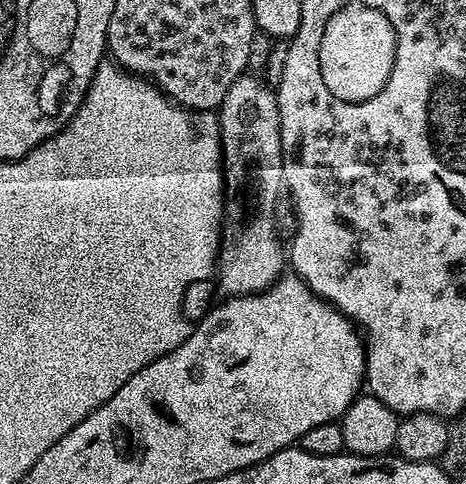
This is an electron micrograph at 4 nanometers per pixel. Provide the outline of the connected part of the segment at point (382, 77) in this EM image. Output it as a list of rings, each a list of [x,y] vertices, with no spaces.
[[[387,19],[387,23],[323,23],[323,31],[319,31],[319,51],[323,51],[323,43],[327,43],[327,55],[319,55],[319,63],[327,63],[327,79],[335,79],[339,75],[339,63],[351,63],[351,71],[347,71],[347,87],[327,87],[339,103],[351,103],[351,107],[359,107],[359,103],[371,103],[371,99],[379,99],[383,91],[387,91],[387,83],[391,83],[391,75],[395,75],[395,63],[399,63],[399,55],[363,55],[363,51],[371,51],[371,43],[395,43],[395,23]]]

